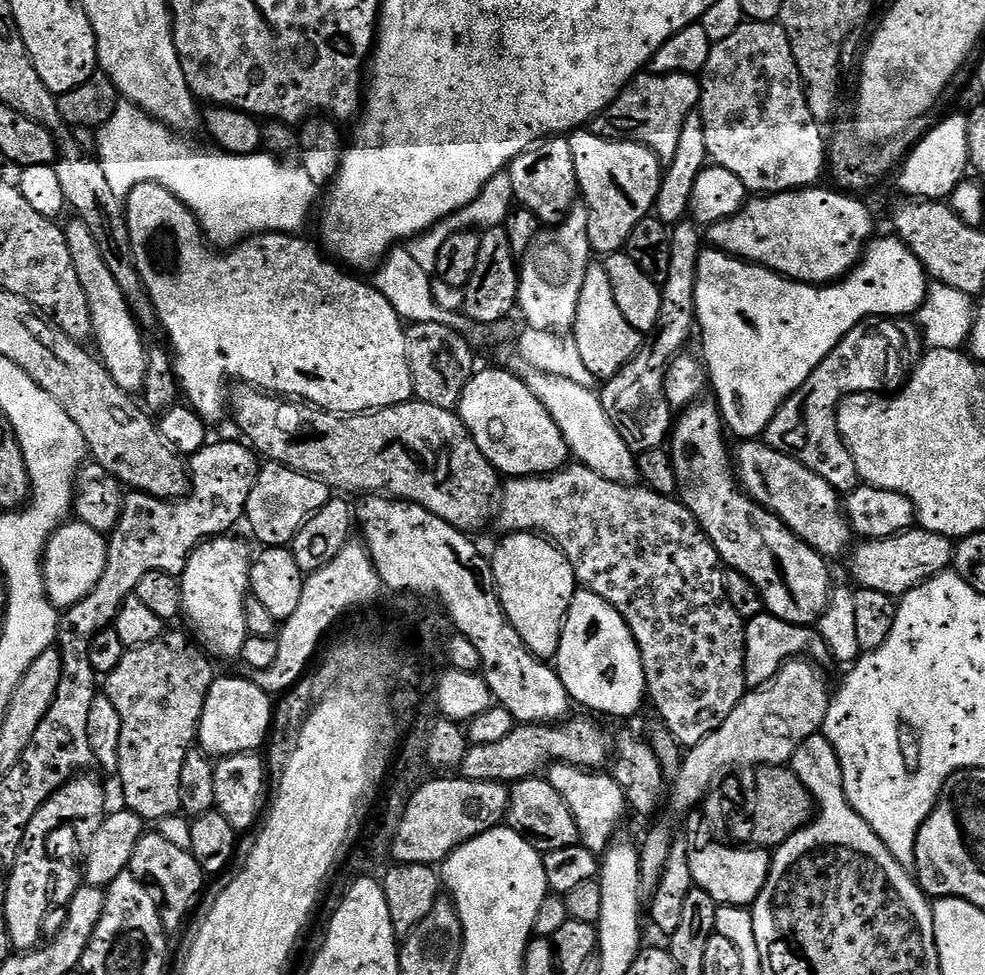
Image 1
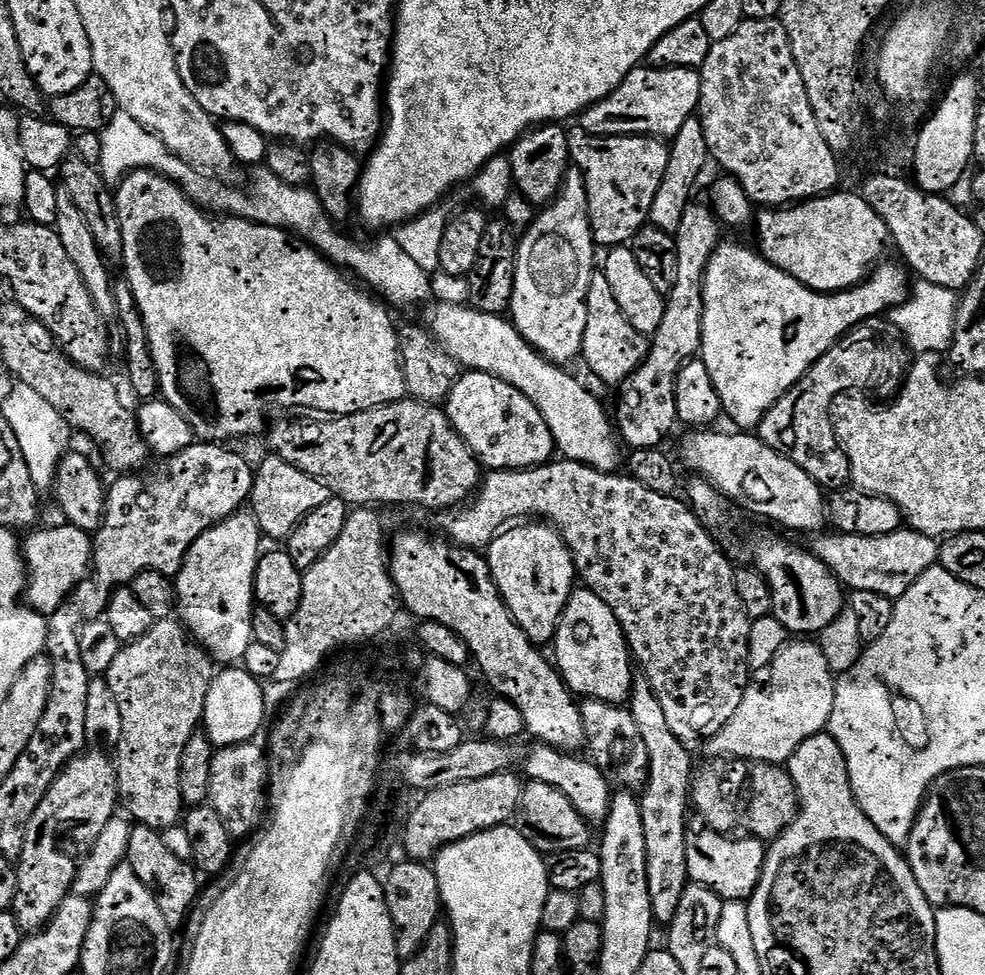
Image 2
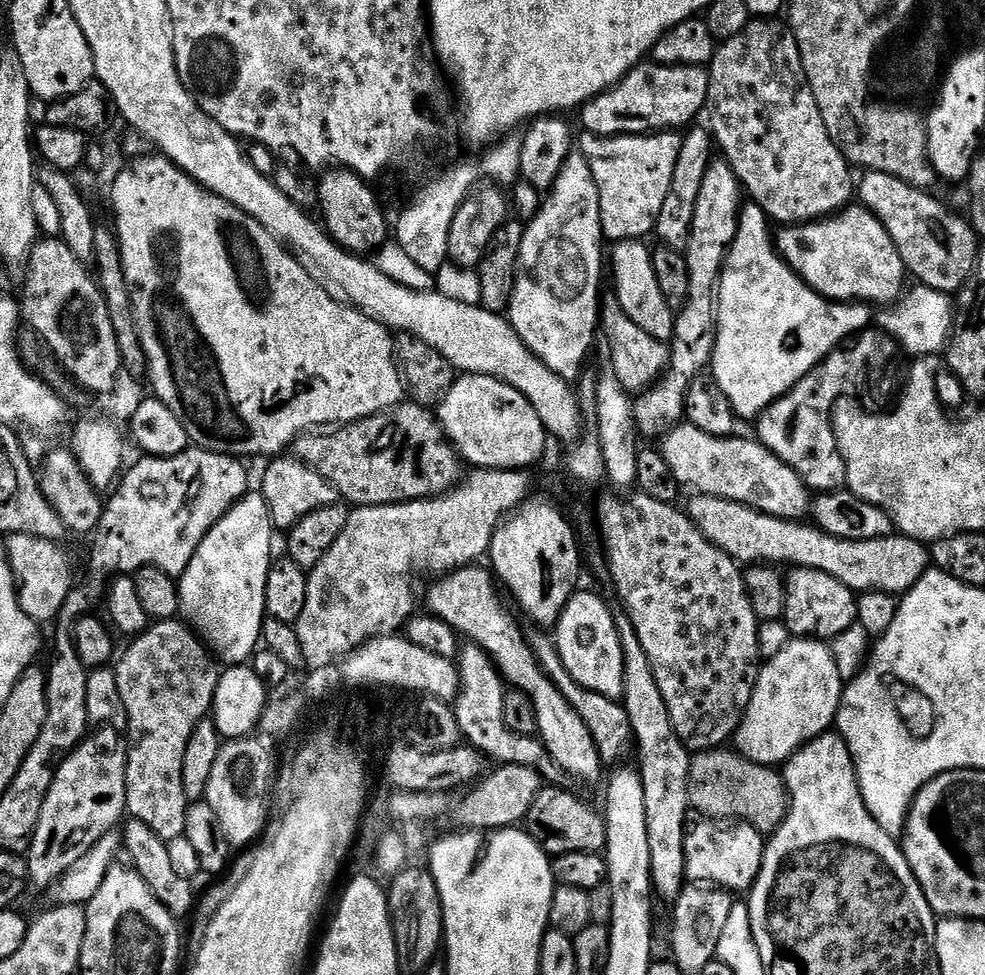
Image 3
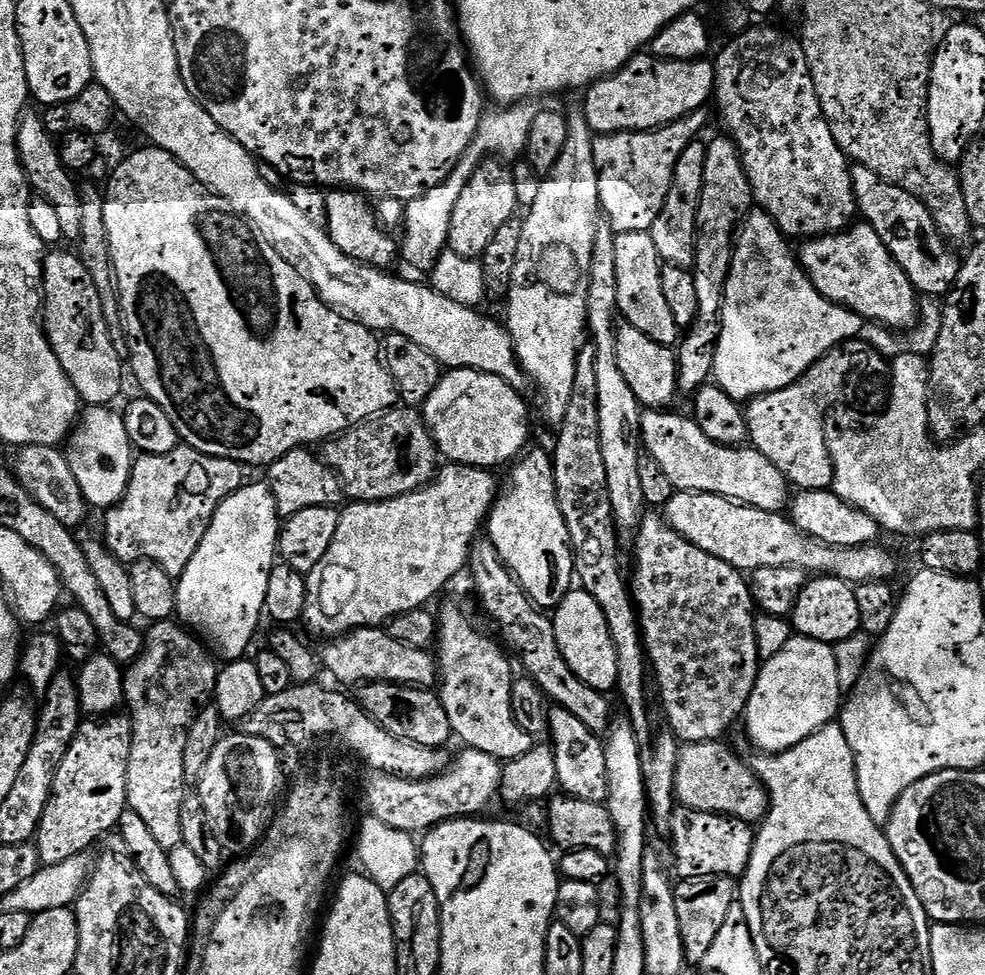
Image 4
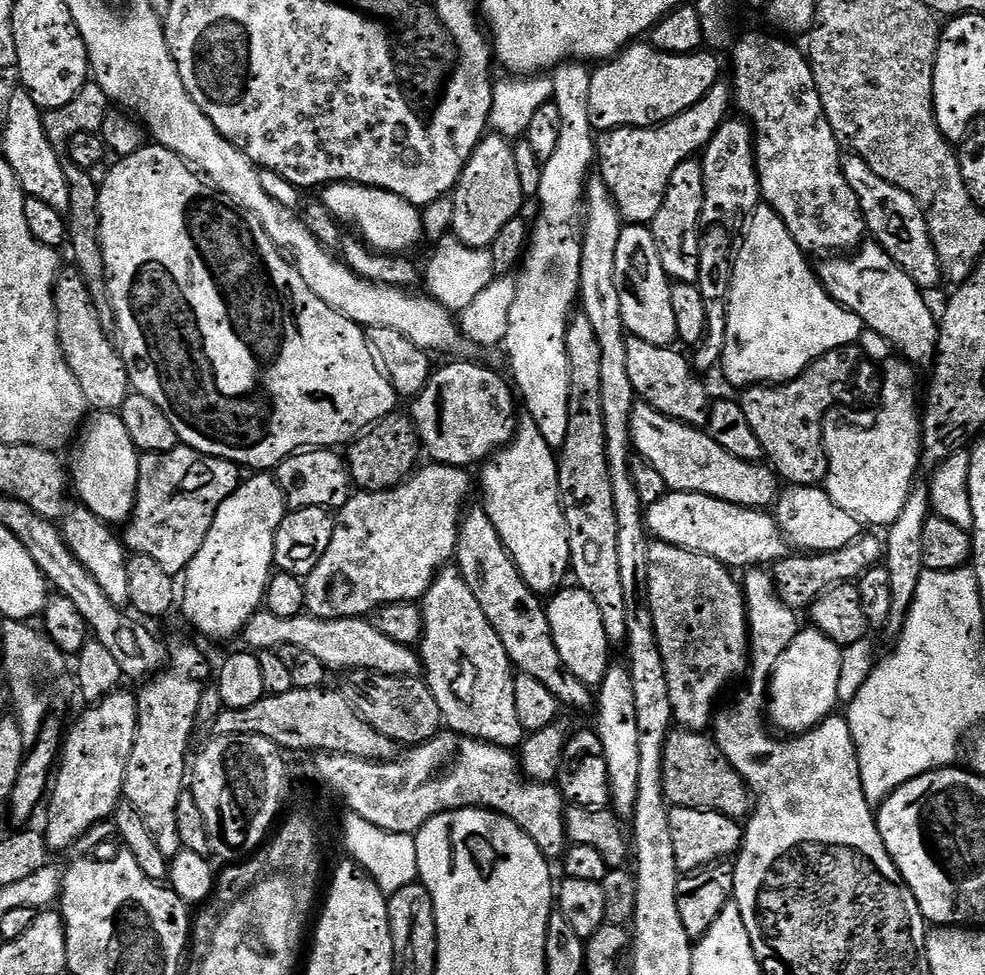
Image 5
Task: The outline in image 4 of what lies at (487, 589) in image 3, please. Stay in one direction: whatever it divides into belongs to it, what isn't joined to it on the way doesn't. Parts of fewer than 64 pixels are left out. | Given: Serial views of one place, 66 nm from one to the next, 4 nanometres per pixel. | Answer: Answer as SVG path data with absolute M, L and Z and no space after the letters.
M553 707L549 711L548 722L550 737L552 736L550 747L556 759L559 787L574 798L582 798L586 802L605 803L608 798L605 741L597 733L586 730L586 726L582 726L582 722L578 722L578 718L574 718L574 714L570 714L570 710L565 708Z

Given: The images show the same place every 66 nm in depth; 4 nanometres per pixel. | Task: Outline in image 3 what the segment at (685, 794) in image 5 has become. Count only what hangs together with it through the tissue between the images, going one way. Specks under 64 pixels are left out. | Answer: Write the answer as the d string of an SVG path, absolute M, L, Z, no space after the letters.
M721 746L707 752L696 752L688 774L688 806L716 816L736 816L737 821L754 826L754 830L771 834L788 812L788 787L775 767L755 764L735 750Z

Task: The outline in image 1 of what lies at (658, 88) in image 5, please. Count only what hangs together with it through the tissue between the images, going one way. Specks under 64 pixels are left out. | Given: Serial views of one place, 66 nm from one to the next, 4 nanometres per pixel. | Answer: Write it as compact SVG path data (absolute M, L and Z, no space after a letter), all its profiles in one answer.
M637 74L620 93L591 121L590 130L595 136L607 140L629 140L646 146L660 160L661 165L671 164L678 151L678 138L687 116L697 111L700 102L700 81L694 76L670 74L654 76Z

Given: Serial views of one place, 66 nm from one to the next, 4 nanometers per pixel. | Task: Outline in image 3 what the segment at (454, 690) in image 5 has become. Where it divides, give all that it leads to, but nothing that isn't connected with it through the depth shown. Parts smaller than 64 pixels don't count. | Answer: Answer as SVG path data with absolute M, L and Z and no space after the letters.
M468 642L461 647L458 653L458 669L460 671L460 693L456 695L454 709L461 737L471 747L483 752L489 761L496 760L497 765L530 766L535 768L545 781L559 781L556 779L561 779L560 768L548 757L543 742L536 736L514 734L506 726L502 718L502 698L506 685L491 658L477 644Z

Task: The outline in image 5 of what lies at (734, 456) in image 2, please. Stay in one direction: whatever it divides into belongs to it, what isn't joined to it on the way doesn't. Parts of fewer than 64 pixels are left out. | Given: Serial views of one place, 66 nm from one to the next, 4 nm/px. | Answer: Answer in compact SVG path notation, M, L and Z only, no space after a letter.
M640 402L632 409L632 421L630 422L632 431L632 447L662 478L666 478L669 489L674 492L697 492L713 496L719 500L725 500L731 504L737 504L743 508L759 508L768 510L775 505L778 499L778 477L771 467L760 462L734 458L718 442L714 442L707 431L691 424L681 424L679 420L672 420L669 416L663 416L660 412L655 412L650 405Z

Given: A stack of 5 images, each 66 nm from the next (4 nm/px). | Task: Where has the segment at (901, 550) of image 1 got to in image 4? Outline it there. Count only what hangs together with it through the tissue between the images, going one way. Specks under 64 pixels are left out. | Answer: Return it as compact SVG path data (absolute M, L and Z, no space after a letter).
M676 491L670 498L670 502L664 505L662 515L668 525L682 538L686 538L698 550L706 550L706 554L714 554L714 558L722 558L730 566L734 566L740 572L750 574L762 566L790 566L801 568L806 574L825 574L837 576L840 580L846 580L849 584L865 584L871 580L891 581L896 572L896 560L876 544L863 544L860 548L839 548L830 546L794 526L791 519L784 512L771 512L770 510L758 510L749 504L737 504L735 500L727 500L718 494L706 494L705 492L681 492Z

